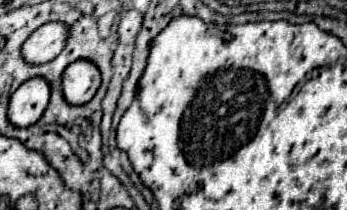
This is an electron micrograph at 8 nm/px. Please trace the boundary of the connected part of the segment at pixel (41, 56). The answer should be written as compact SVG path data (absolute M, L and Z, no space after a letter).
M49 22L37 28L23 44L21 54L29 64L45 64L53 60L67 42L69 28L61 22Z

